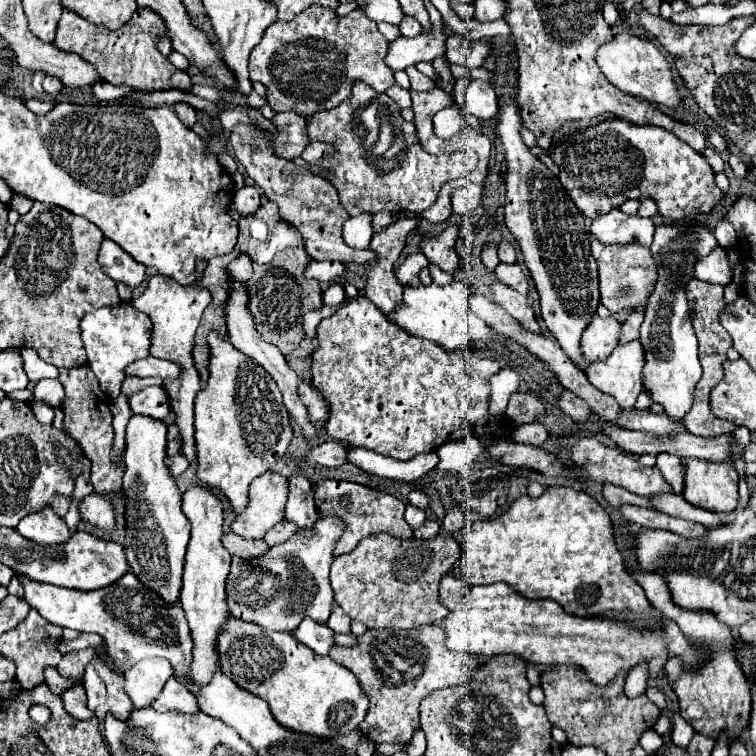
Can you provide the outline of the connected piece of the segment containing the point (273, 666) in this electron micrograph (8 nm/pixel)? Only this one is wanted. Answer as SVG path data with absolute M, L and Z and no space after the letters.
M231 617L225 623L225 629L221 629L221 637L217 637L217 651L221 657L221 671L229 675L229 679L233 679L241 689L247 689L249 693L267 701L273 717L285 729L323 739L333 735L343 737L349 735L349 731L353 731L367 715L369 699L363 693L361 685L357 683L357 677L343 665L337 665L333 659L313 653L309 647L299 643L291 633L265 631L255 623L245 623L241 619Z

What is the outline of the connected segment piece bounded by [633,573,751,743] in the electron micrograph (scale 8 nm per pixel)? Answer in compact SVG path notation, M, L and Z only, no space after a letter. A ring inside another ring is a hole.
M635 573L633 575L635 581L643 587L649 603L665 617L673 619L679 629L693 641L693 643L705 643L711 649L711 659L699 669L699 671L689 671L685 673L681 667L679 657L671 657L665 665L665 673L667 679L671 683L671 689L675 691L677 699L679 699L679 715L693 725L693 729L697 733L703 733L711 739L719 739L721 733L727 735L729 743L733 743L735 739L739 739L739 735L745 731L745 727L749 725L749 715L751 715L751 685L745 679L737 657L735 657L735 647L733 647L733 635L731 629L717 621L717 617L713 617L713 613L709 611L685 611L677 605L673 605L669 589L665 585L665 581L661 581L661 577L657 573ZM691 703L699 703L703 709L703 715L691 715L689 713L689 705Z

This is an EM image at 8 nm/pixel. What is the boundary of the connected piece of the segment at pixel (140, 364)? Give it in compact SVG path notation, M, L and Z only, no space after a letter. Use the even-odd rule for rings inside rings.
M145 357L145 359L137 359L129 365L129 369L125 369L125 375L135 375L135 377L161 377L161 379L177 379L177 365L157 359L157 357Z

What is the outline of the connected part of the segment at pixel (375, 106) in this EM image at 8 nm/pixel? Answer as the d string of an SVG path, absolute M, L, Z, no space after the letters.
M355 83L351 97L343 105L309 117L307 133L309 133L311 143L323 141L335 147L333 155L325 157L321 163L309 165L309 171L323 179L329 179L335 185L339 193L339 201L351 217L359 213L377 213L381 209L391 211L391 213L399 213L399 211L421 213L435 203L437 193L445 181L465 177L477 165L477 155L473 151L471 153L445 153L445 155L429 155L427 151L423 151L417 141L417 133L413 125L403 121L403 117L399 115L397 103L393 103L385 93L375 93L365 83Z

